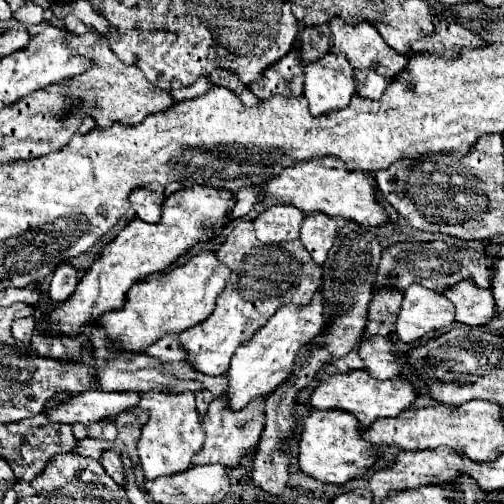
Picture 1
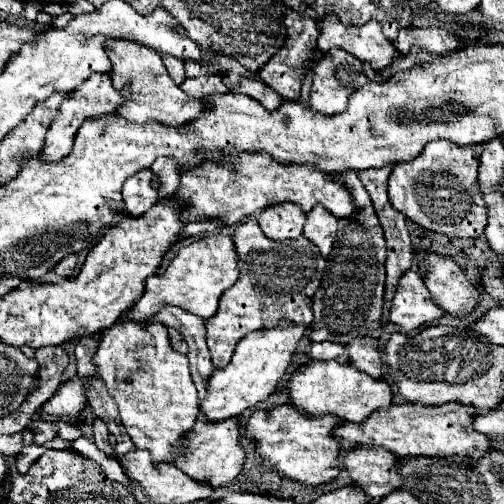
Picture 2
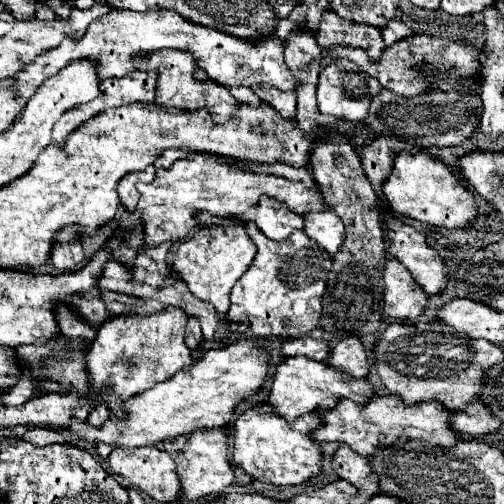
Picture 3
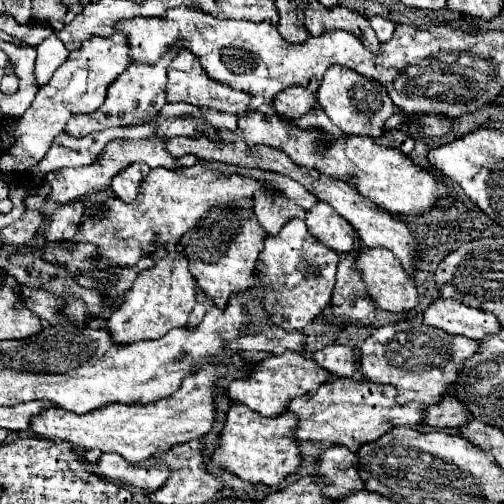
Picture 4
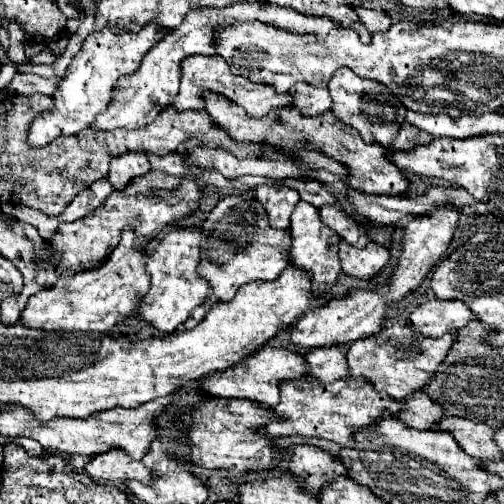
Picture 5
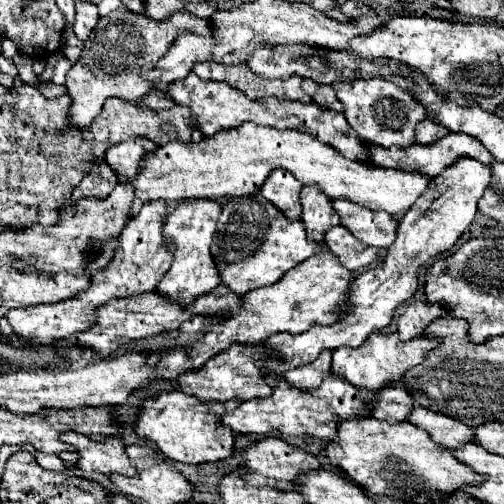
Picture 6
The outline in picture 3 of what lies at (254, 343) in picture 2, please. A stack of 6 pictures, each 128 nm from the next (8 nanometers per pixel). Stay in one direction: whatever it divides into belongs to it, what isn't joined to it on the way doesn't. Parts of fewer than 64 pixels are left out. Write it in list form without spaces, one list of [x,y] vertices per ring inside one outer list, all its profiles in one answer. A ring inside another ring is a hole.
[[[238,340],[230,346],[208,350],[202,360],[196,360],[188,370],[182,370],[174,378],[130,398],[124,404],[128,420],[120,420],[112,414],[102,428],[94,428],[90,422],[72,420],[68,432],[72,438],[80,436],[88,442],[114,442],[122,448],[140,448],[154,446],[182,434],[192,434],[194,430],[222,428],[232,420],[236,406],[264,386],[268,364],[268,348],[252,344],[252,340]]]

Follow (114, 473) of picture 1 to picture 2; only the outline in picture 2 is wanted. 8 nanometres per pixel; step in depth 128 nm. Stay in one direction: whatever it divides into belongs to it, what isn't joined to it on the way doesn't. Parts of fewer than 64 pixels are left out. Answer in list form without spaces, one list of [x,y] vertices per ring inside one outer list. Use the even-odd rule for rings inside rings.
[[[98,418],[94,420],[92,428],[94,428],[94,444],[96,444],[96,448],[98,448],[100,452],[104,452],[108,458],[112,458],[114,450],[112,450],[110,442],[108,442],[108,428],[106,428]]]

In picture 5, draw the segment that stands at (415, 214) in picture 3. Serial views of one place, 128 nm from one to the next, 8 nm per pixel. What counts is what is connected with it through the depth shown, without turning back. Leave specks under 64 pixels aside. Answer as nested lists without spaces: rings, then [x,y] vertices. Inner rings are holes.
[[[214,92],[204,94],[204,104],[210,118],[238,142],[272,144],[276,148],[284,148],[286,152],[288,148],[298,148],[296,144],[300,144],[300,148],[310,146],[310,150],[314,152],[324,152],[326,156],[332,156],[332,160],[340,160],[340,164],[344,164],[352,172],[352,180],[348,180],[348,186],[362,194],[402,196],[410,188],[406,174],[400,172],[392,164],[392,160],[388,160],[386,148],[380,148],[380,144],[366,144],[360,138],[360,132],[356,132],[356,128],[342,124],[338,118],[334,118],[332,112],[306,118],[296,108],[274,108],[262,118],[252,118],[244,112],[244,108]]]

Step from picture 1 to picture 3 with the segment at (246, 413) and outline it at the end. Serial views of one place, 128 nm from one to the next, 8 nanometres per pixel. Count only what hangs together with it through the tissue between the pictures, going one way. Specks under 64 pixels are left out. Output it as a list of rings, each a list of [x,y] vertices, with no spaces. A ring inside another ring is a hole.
[[[214,428],[208,432],[196,432],[194,436],[186,438],[186,446],[198,446],[198,452],[188,452],[184,460],[178,462],[178,476],[182,482],[182,500],[184,502],[192,502],[192,500],[200,500],[208,494],[216,494],[222,492],[226,486],[232,484],[234,480],[234,470],[230,466],[228,460],[228,428]]]

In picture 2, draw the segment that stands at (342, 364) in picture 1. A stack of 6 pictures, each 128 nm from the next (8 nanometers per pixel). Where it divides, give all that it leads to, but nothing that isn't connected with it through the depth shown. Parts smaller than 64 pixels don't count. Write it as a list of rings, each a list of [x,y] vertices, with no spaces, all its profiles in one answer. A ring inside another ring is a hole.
[[[314,342],[308,346],[308,356],[314,360],[336,360],[340,364],[348,364],[348,352],[344,352],[342,344],[334,342]]]

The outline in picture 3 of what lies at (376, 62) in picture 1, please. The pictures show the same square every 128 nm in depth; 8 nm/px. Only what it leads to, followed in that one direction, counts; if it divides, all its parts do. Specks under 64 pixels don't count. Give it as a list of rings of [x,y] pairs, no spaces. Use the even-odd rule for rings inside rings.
[[[332,10],[324,12],[320,32],[316,34],[316,42],[320,48],[332,48],[332,44],[362,48],[372,56],[372,60],[378,60],[386,48],[378,28],[344,20]]]

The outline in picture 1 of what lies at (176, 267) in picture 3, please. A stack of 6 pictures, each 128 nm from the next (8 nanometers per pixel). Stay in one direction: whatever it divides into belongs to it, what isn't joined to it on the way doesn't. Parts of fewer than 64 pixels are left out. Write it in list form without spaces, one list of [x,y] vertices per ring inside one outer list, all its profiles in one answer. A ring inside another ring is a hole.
[[[200,252],[184,266],[164,272],[152,280],[142,280],[132,284],[128,290],[128,300],[124,308],[116,312],[106,312],[100,316],[100,328],[110,342],[120,342],[126,352],[142,354],[150,344],[154,344],[164,334],[180,334],[206,320],[214,306],[218,294],[224,290],[228,280],[228,268],[216,260],[214,252]]]

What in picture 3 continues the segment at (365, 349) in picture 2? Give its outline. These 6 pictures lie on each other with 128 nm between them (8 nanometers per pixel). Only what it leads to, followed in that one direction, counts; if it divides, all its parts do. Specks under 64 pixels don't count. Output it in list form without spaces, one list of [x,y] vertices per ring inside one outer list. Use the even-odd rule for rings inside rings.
[[[358,336],[338,342],[338,346],[330,352],[328,364],[344,370],[354,378],[366,378],[370,372],[370,362],[368,362],[364,344]]]

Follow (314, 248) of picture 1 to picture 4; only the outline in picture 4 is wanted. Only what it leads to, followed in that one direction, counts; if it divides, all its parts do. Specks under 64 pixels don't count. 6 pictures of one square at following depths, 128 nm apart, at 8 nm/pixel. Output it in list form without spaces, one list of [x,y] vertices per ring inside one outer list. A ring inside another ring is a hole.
[[[316,202],[308,214],[306,214],[306,224],[312,236],[332,248],[334,252],[350,252],[354,246],[354,230],[352,226],[330,206],[324,202]]]

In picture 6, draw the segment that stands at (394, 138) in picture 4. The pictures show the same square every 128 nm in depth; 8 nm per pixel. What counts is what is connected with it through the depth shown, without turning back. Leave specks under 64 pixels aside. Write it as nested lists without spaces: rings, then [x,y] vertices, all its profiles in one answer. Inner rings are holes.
[[[422,120],[420,124],[416,124],[416,144],[430,144],[442,136],[446,136],[450,130],[438,126],[438,124],[432,124],[430,120]]]

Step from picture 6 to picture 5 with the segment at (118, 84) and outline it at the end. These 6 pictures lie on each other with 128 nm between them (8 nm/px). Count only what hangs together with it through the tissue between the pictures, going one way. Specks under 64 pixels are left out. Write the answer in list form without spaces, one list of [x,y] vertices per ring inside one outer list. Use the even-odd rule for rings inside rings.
[[[148,24],[144,26],[144,30],[136,34],[132,32],[114,34],[108,28],[88,34],[80,52],[74,56],[66,74],[58,82],[56,92],[52,94],[54,106],[32,120],[30,130],[28,130],[28,146],[32,148],[46,146],[58,136],[72,136],[72,134],[78,134],[80,130],[86,130],[90,122],[96,118],[96,114],[108,108],[108,102],[110,102],[108,96],[112,88],[116,86],[116,80],[120,76],[136,72],[144,54],[156,44],[158,30],[160,26]]]

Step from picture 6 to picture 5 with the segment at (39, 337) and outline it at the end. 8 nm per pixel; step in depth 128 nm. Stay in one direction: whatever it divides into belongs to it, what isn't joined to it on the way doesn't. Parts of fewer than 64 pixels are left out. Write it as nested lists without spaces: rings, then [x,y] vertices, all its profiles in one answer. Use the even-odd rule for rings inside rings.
[[[126,228],[116,250],[106,258],[100,268],[84,270],[74,276],[58,278],[56,284],[48,290],[40,290],[30,296],[22,322],[28,328],[42,330],[80,330],[80,332],[108,332],[116,320],[122,320],[126,314],[134,312],[140,306],[142,296],[150,288],[150,276],[144,268],[144,252],[132,248],[134,230]]]

